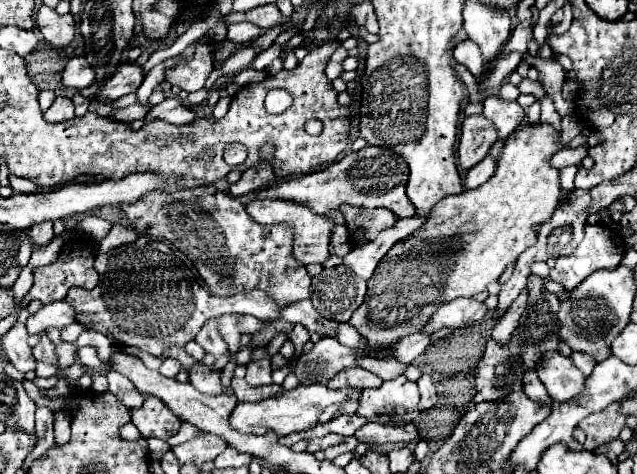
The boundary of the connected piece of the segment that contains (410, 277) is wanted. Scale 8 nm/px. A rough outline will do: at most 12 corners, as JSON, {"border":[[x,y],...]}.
{"border":[[552,125],[506,139],[484,185],[438,201],[350,319],[420,331],[534,245],[560,197]]}

